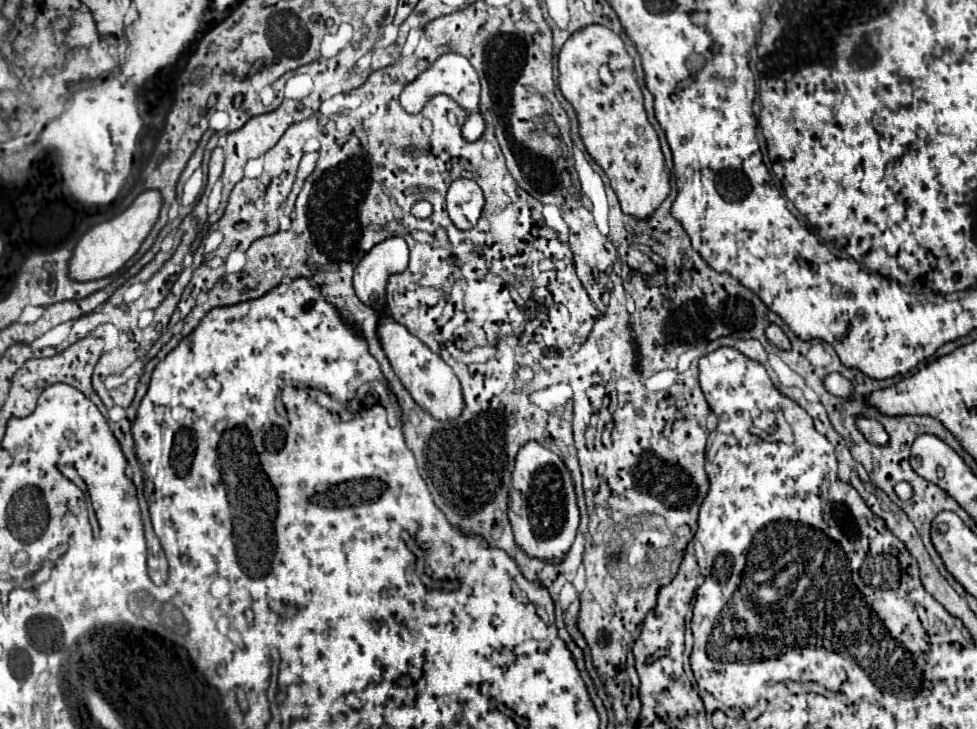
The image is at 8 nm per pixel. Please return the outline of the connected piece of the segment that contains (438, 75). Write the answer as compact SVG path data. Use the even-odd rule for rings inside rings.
M449 52L449 54L443 54L439 60L435 60L433 66L429 70L425 70L415 82L405 86L405 90L401 94L401 106L403 106L405 112L417 114L425 106L427 98L431 98L435 94L447 94L467 112L467 120L465 120L465 126L461 128L461 136L465 136L467 142L475 142L483 136L483 132L487 128L487 124L483 120L483 114L479 110L479 92L481 92L479 76L477 76L475 68L469 64L469 60L461 54Z

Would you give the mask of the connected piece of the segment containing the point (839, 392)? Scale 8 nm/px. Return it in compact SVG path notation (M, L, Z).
M837 372L827 374L823 384L825 384L827 392L833 394L833 396L843 396L843 398L851 396L851 382L847 378L843 378L841 374L837 374Z

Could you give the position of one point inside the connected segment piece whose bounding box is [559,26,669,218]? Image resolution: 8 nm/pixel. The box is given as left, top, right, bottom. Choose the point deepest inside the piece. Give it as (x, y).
(612, 122)

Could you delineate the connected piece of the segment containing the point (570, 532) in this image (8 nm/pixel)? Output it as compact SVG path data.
M531 440L515 458L511 482L513 490L509 490L509 522L513 526L517 546L521 546L521 550L525 550L525 554L531 558L541 558L549 564L563 562L579 526L575 488L563 460L539 442Z

